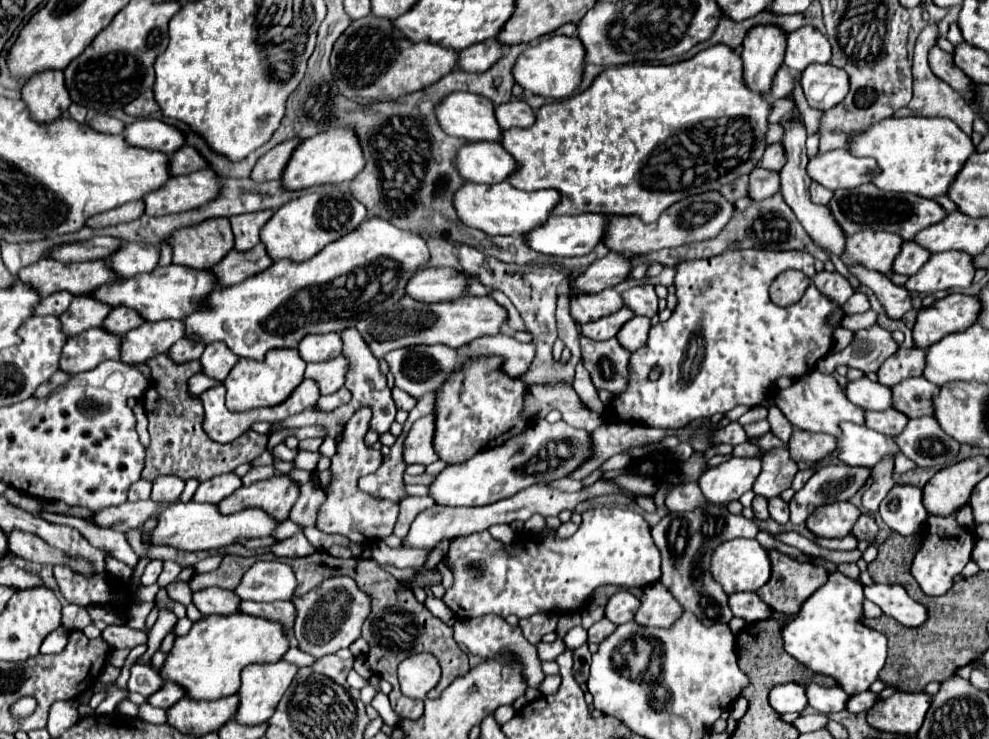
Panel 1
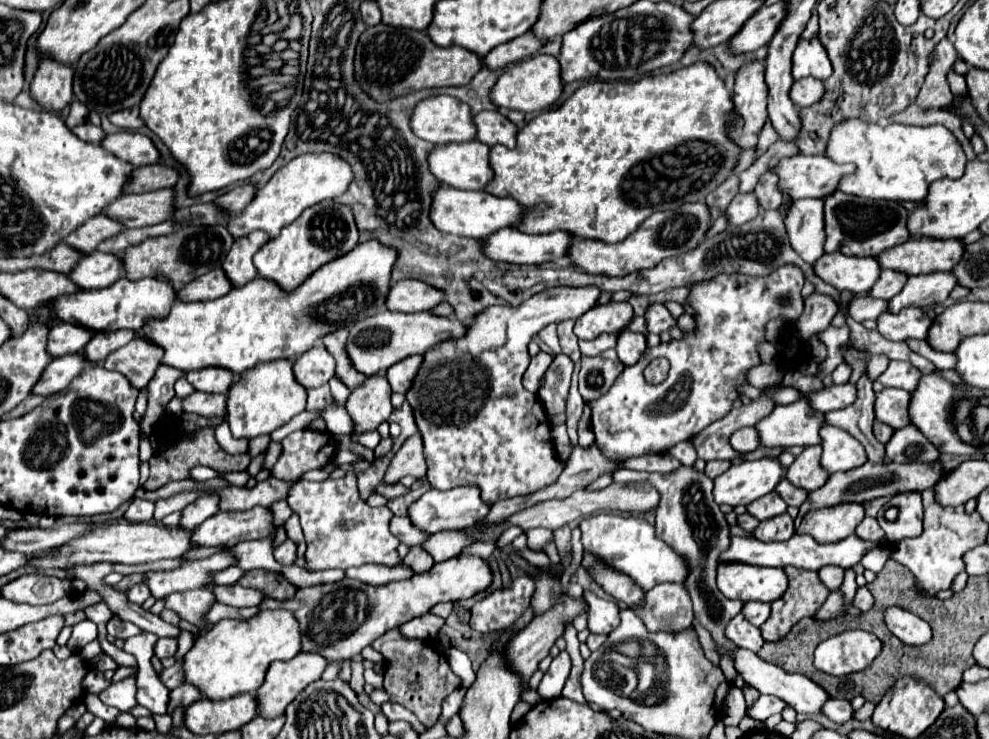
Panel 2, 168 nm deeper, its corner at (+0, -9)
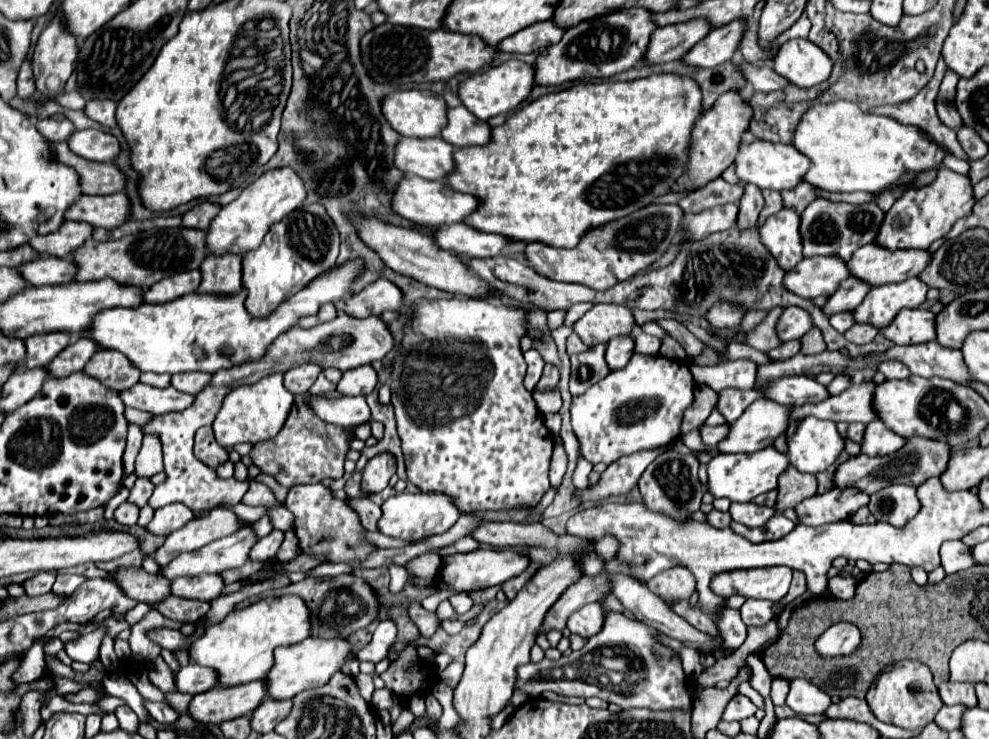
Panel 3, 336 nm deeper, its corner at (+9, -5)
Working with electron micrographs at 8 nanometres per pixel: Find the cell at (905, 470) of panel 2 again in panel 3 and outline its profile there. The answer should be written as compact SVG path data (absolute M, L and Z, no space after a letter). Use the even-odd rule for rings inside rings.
M912 437L906 441L906 445L892 453L892 455L884 455L884 457L868 457L868 455L858 455L858 457L850 457L848 461L844 461L842 465L838 465L836 473L834 473L834 485L840 489L846 487L854 487L864 491L866 495L872 495L888 485L912 485L918 487L924 481L928 481L930 477L940 477L946 469L950 457L950 447L940 443L940 441L932 441L932 439L924 439L924 437Z

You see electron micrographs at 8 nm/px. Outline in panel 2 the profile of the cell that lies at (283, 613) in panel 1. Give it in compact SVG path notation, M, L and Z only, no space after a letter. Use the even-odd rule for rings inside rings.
M213 603L211 609L205 613L205 623L215 625L221 619L249 619L253 615L257 615L259 609L257 607L243 607L243 609L235 609L235 607L225 607L221 603Z

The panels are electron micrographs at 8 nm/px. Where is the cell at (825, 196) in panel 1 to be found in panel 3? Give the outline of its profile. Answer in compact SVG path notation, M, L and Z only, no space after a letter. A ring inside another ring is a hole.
M782 207L778 213L768 217L760 227L760 237L782 269L790 271L802 259L800 215L796 209Z

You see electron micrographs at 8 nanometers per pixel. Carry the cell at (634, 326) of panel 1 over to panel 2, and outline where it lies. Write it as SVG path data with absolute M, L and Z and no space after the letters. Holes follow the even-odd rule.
M623 331L617 337L617 355L623 365L635 365L645 349L647 349L647 345L645 345L645 337L641 333Z

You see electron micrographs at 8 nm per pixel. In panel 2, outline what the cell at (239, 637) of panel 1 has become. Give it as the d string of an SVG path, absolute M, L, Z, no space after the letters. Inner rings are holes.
M269 609L269 611L261 611L251 619L245 621L237 621L237 619L225 619L221 623L215 623L213 629L205 631L195 645L189 649L189 653L183 657L183 669L185 669L185 683L193 683L195 687L201 689L201 693L207 699L213 701L221 701L221 699L229 699L233 695L241 695L241 693L255 693L263 681L265 681L265 673L269 669L269 665L273 661L287 661L293 659L297 653L301 651L301 629L299 629L299 621L295 619L295 615L287 609Z

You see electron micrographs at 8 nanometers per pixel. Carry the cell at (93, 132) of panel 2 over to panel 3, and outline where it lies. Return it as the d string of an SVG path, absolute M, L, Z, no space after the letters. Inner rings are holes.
M42 119L36 123L36 127L40 129L40 133L48 139L48 141L68 141L68 135L72 135L76 131L74 123L64 119L64 121L54 121L54 119Z

